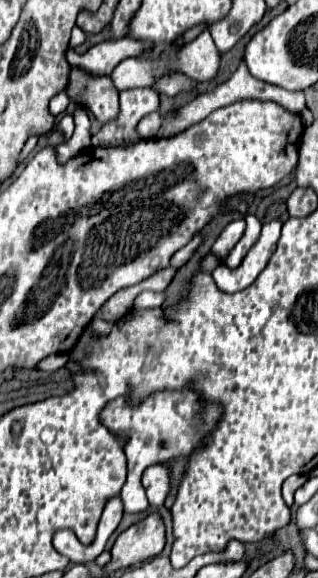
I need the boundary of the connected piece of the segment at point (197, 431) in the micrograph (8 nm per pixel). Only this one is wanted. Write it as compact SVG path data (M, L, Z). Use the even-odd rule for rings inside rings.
M153 394L149 400L145 400L141 406L133 408L125 402L125 398L117 398L105 406L101 412L101 422L109 426L115 434L125 434L129 436L129 442L125 444L125 454L127 454L127 482L125 488L121 490L121 500L125 502L125 512L127 514L141 514L149 508L145 490L141 488L141 474L143 468L151 466L153 462L169 462L171 466L171 484L173 490L167 497L165 506L170 508L175 500L177 484L185 472L185 458L187 450L197 446L209 430L213 430L213 418L217 418L217 410L205 410L207 416L195 418L197 408L197 394Z

